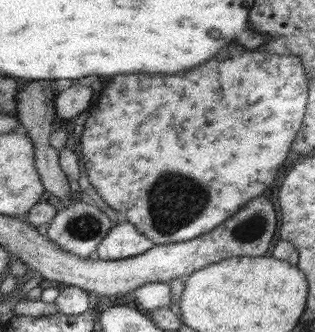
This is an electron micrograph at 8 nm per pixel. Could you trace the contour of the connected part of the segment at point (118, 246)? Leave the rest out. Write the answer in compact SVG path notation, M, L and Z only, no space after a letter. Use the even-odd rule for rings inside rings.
M122 222L112 227L106 238L99 243L95 257L104 261L134 258L154 247L151 239L140 232L134 224Z

